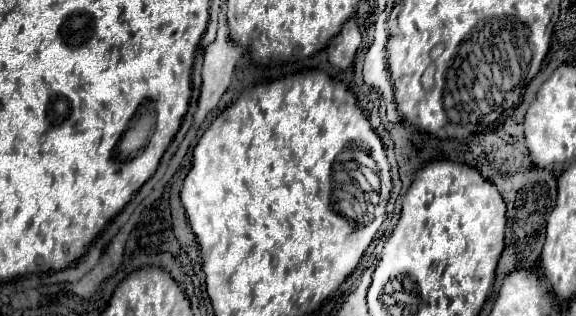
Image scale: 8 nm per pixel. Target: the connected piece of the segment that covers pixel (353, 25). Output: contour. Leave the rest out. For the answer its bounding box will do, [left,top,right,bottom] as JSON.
[329,18,361,70]

